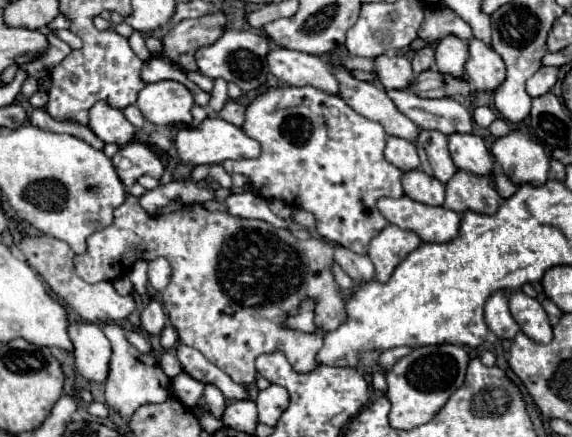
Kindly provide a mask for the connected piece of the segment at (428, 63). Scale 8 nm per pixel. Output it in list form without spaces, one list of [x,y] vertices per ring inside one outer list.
[[[427,45],[427,47],[423,47],[423,49],[419,49],[419,51],[415,53],[415,57],[413,57],[411,65],[413,65],[415,75],[419,75],[419,73],[421,73],[421,71],[425,71],[425,69],[433,69],[433,67],[435,67],[433,49],[431,49],[429,45]]]

